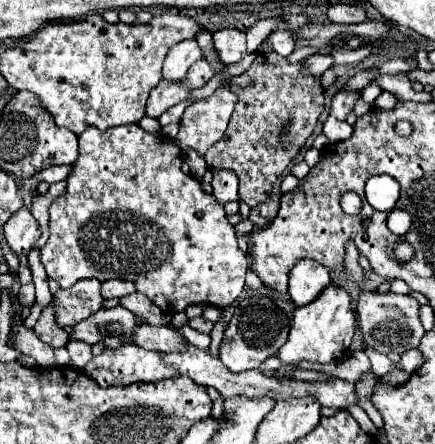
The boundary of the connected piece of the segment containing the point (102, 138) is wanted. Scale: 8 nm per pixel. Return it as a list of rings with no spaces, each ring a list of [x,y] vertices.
[[[137,123],[133,125],[117,125],[107,131],[87,127],[79,135],[79,157],[71,167],[71,173],[67,175],[67,189],[63,195],[59,195],[51,207],[49,207],[49,241],[41,248],[41,263],[43,264],[47,277],[53,279],[63,287],[75,285],[79,279],[97,279],[97,281],[109,281],[109,279],[125,279],[135,283],[137,291],[143,293],[153,305],[157,305],[165,313],[181,313],[189,305],[195,303],[209,303],[215,307],[227,307],[231,305],[245,287],[245,269],[247,269],[247,257],[237,245],[237,237],[233,231],[233,225],[227,221],[227,215],[223,211],[223,205],[209,193],[203,191],[201,183],[181,171],[183,163],[183,151],[163,133],[147,133]]]

